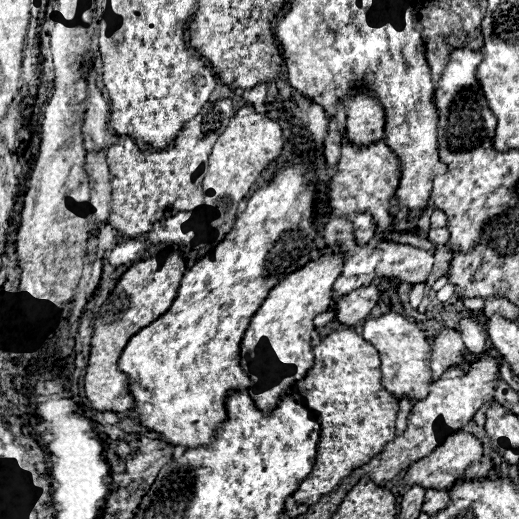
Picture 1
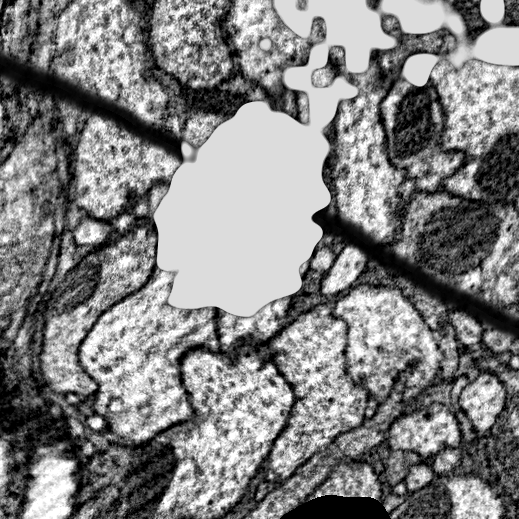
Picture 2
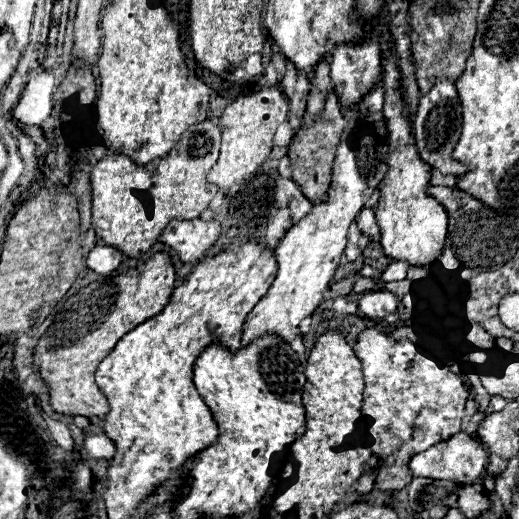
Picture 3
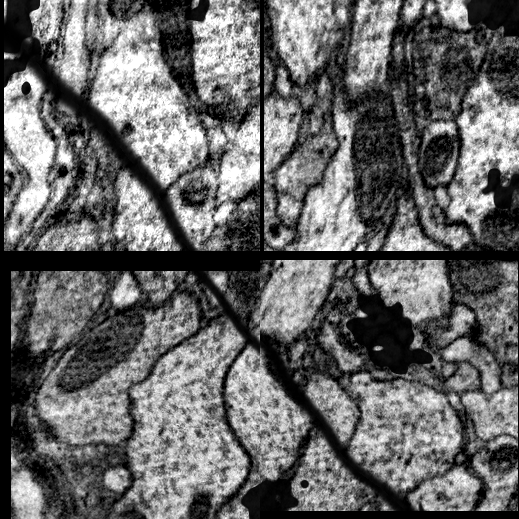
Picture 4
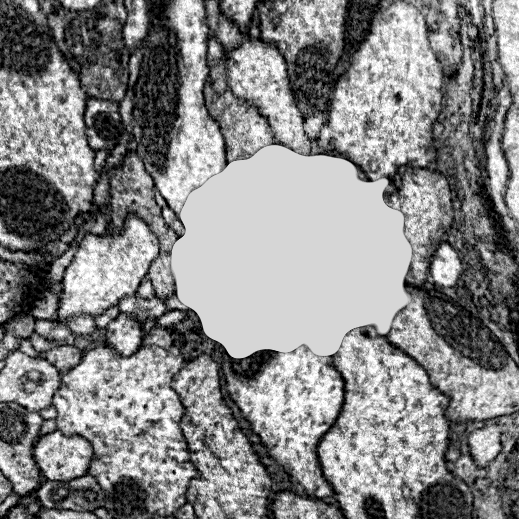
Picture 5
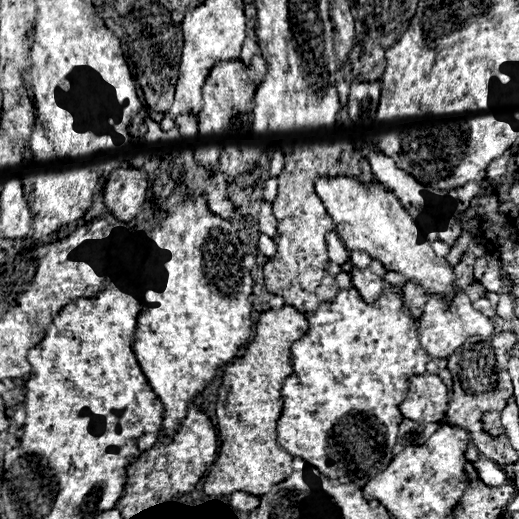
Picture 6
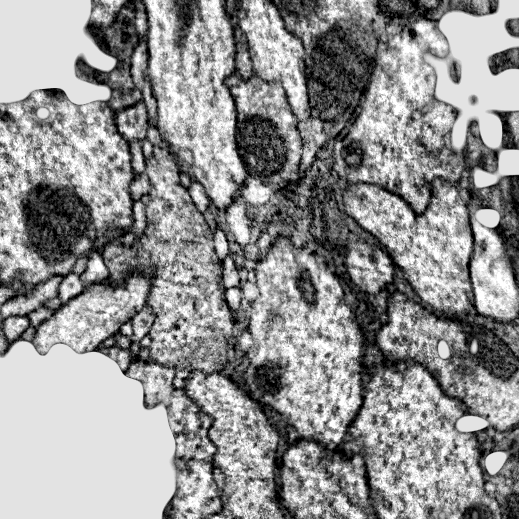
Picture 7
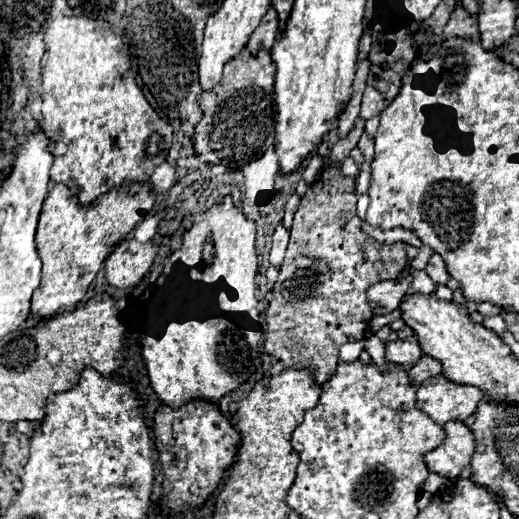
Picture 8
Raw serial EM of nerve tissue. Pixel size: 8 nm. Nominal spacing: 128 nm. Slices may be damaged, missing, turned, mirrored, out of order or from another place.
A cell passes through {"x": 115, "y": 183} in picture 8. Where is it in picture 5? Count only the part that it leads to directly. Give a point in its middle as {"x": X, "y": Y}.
{"x": 382, "y": 112}

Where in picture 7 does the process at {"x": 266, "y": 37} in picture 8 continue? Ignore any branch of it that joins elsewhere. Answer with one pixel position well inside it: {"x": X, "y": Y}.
{"x": 243, "y": 67}

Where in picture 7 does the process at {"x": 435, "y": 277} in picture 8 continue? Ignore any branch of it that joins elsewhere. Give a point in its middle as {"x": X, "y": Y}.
{"x": 71, "y": 286}

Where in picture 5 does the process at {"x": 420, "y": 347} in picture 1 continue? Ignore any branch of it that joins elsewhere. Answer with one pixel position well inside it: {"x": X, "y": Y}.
{"x": 124, "y": 405}

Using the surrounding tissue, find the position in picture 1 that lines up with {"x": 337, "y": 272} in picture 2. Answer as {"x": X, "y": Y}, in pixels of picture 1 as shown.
{"x": 358, "y": 305}

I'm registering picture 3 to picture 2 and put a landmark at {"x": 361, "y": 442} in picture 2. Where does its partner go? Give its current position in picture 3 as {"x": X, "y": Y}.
{"x": 381, "y": 473}

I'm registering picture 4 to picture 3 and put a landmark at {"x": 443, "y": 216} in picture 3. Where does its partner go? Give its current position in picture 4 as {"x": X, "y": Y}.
{"x": 452, "y": 246}

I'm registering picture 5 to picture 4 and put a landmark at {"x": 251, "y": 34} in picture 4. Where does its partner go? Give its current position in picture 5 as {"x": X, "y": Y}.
{"x": 276, "y": 5}

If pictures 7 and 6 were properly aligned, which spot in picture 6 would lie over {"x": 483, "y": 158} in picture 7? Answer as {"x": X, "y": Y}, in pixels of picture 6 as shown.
{"x": 0, "y": 147}

